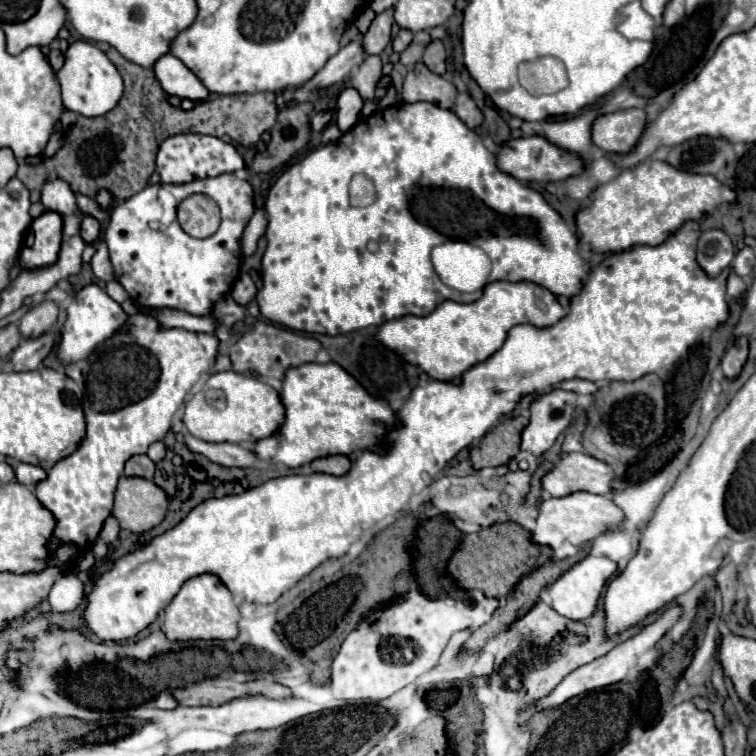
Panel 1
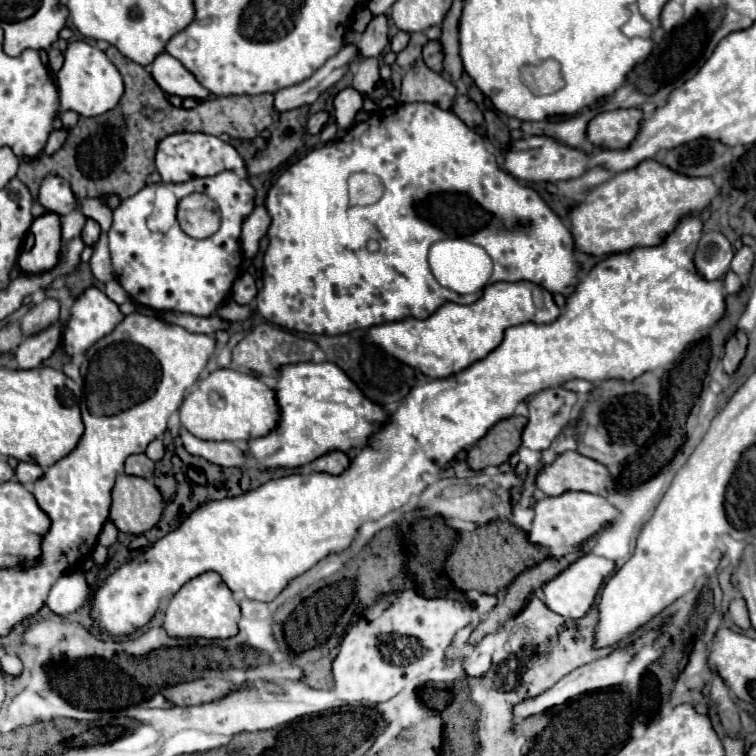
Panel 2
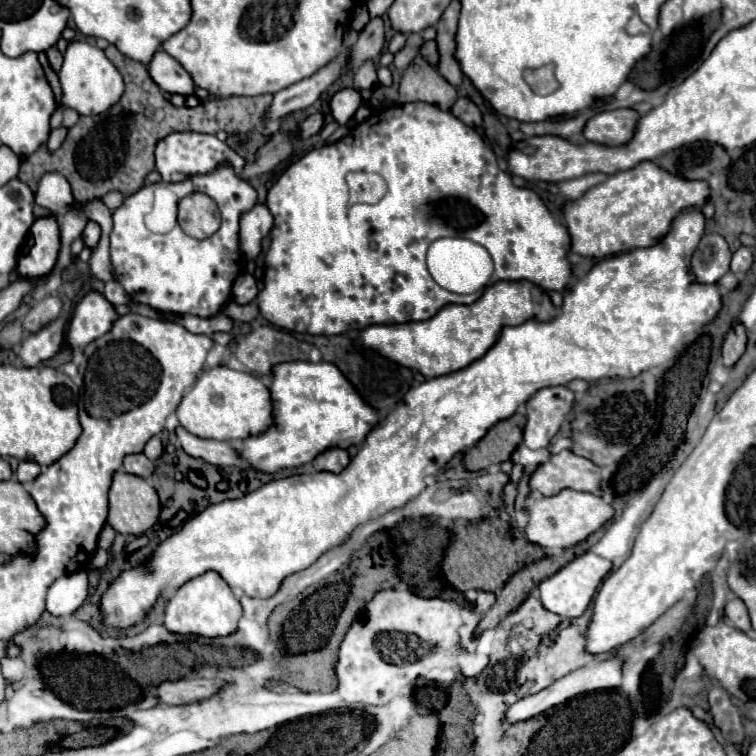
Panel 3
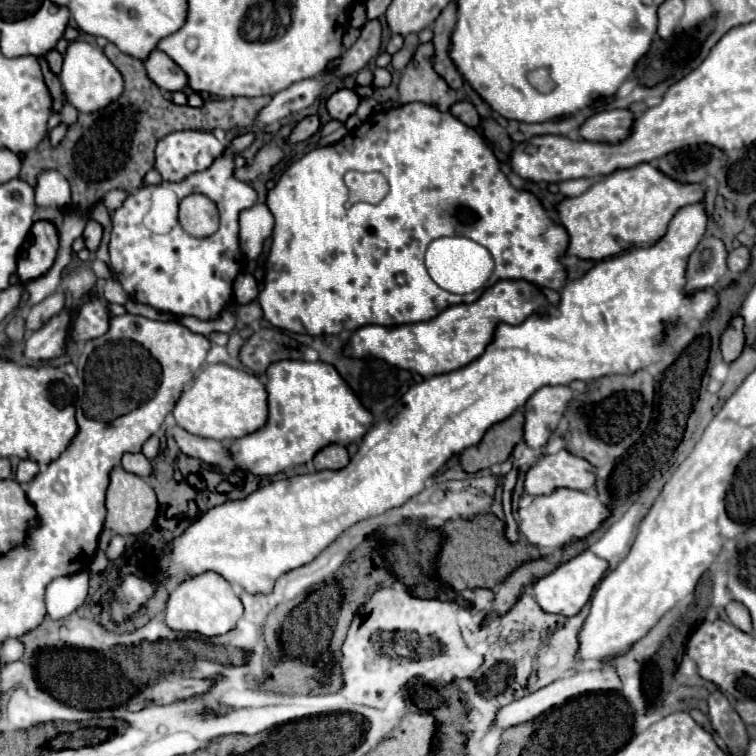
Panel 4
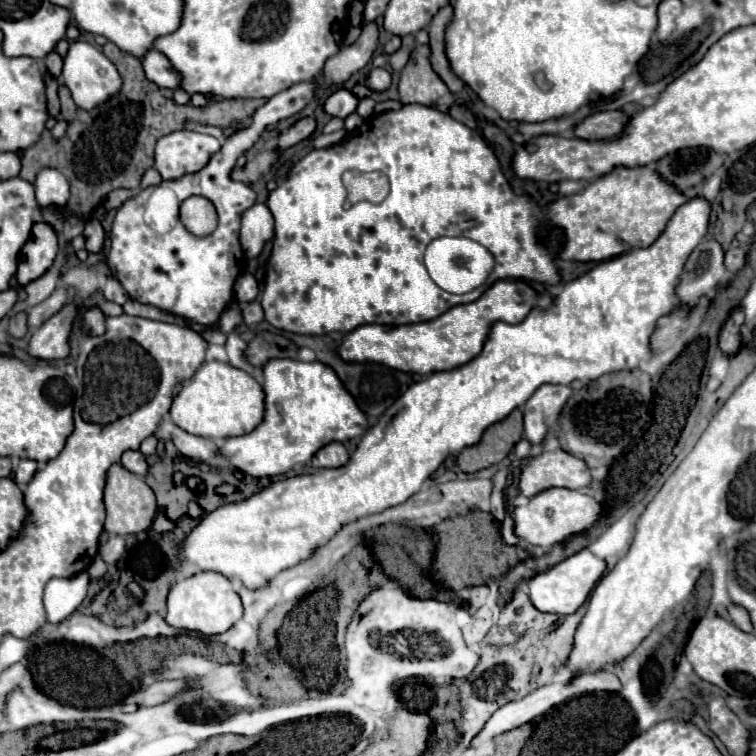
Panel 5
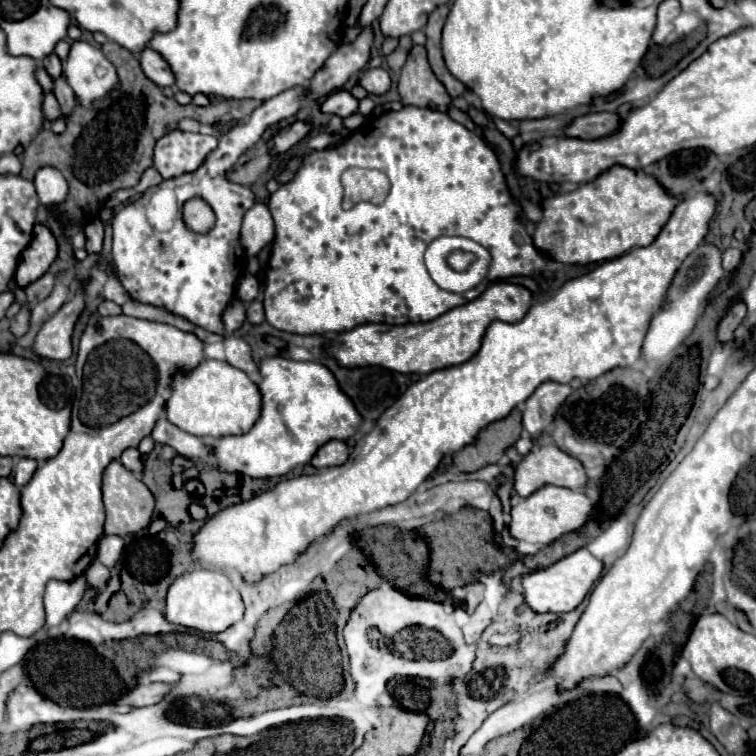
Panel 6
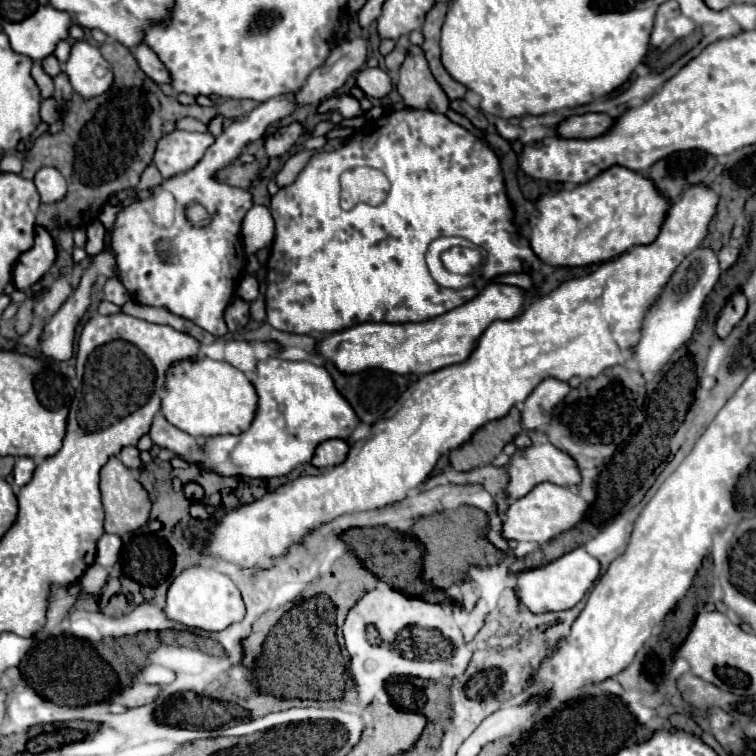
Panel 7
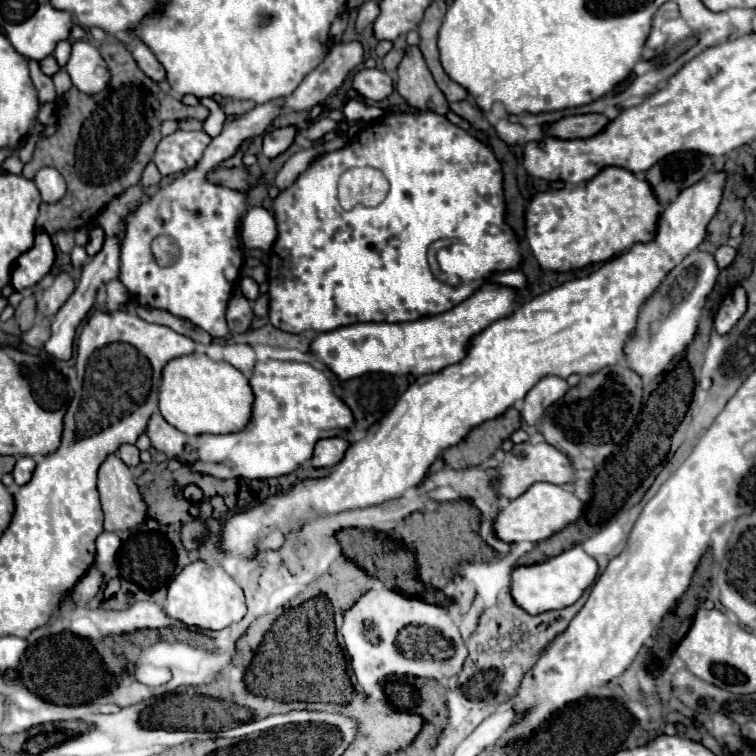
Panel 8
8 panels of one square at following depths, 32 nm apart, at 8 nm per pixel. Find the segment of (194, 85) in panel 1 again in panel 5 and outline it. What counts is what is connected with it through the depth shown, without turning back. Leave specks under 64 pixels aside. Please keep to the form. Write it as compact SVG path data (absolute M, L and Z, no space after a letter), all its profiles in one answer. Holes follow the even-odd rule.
M148 50L148 54L142 58L142 66L146 76L158 84L160 88L180 88L182 84L182 74L178 70L174 70L174 66L170 64L170 60L158 52L158 50Z

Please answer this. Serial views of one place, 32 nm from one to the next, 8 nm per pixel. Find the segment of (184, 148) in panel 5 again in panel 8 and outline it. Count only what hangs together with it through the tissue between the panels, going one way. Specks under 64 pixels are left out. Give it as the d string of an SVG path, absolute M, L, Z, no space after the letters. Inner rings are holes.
M176 130L160 140L154 154L154 164L160 168L162 176L186 172L196 166L210 142L212 138L206 132Z

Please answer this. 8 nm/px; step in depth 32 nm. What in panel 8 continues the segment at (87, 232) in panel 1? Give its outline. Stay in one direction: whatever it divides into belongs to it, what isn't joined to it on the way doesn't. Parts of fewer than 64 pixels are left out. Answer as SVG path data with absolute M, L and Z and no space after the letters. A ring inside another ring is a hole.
M94 224L94 228L90 230L88 244L86 244L86 252L88 252L88 256L92 258L94 254L98 254L98 252L102 250L102 246L104 246L104 230L102 230L98 224Z

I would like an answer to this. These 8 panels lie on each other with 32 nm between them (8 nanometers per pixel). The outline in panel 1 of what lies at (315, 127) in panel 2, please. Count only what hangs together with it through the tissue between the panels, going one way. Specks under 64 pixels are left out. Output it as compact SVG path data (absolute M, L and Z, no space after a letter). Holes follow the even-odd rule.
M332 110L318 112L318 114L312 118L312 130L314 130L314 132L320 132L320 130L324 130L324 128L328 126L328 122L332 120L332 116L334 116L334 112L332 112Z

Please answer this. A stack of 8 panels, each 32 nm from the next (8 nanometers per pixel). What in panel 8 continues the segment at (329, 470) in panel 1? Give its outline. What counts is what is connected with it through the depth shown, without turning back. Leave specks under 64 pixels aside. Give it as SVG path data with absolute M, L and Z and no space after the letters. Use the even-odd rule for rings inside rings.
M340 436L320 440L316 444L316 448L314 448L312 466L314 468L330 468L330 466L336 466L344 458L348 446L350 444L346 442L346 438L340 438Z

